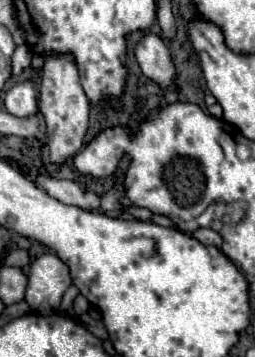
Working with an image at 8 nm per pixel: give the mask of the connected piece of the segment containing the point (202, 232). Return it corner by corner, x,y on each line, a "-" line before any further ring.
199,228
199,230
193,232
193,236
199,238
199,242
203,242
203,244
207,244
207,246
217,246
217,248
221,248
221,236
219,236
219,232
215,232
215,230
211,230
211,228

